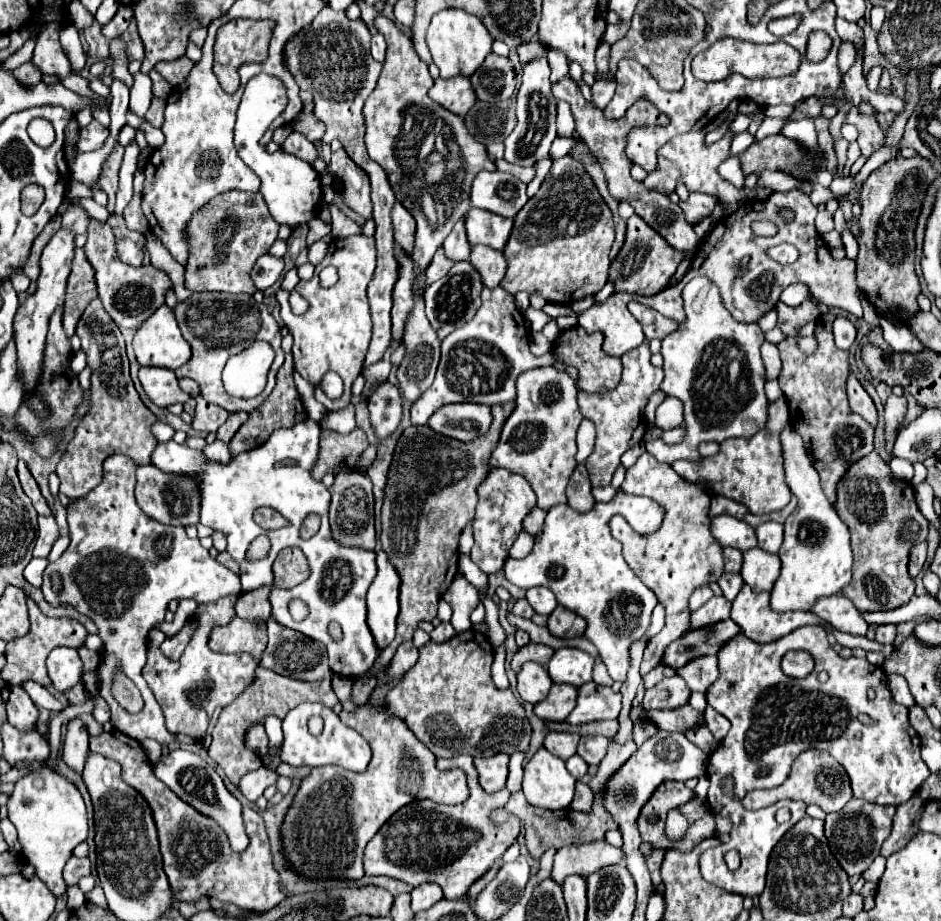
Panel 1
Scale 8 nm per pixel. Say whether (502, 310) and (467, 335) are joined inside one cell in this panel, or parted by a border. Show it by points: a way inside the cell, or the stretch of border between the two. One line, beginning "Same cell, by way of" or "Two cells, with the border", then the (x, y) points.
Same cell, by way of (491, 336)

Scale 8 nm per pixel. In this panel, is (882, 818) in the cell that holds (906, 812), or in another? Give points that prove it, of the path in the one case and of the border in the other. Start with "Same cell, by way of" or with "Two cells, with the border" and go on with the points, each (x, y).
Two cells, with the border (880, 854), (880, 850), (883, 846), (883, 843), (889, 838), (889, 835), (892, 833), (894, 816), (897, 812), (896, 806)

